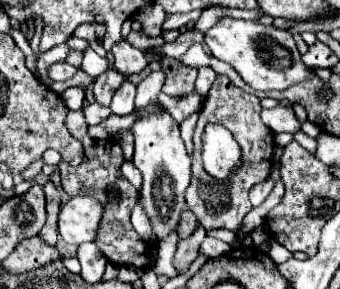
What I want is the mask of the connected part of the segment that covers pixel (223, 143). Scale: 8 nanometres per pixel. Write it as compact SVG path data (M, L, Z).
M206 124L202 134L204 170L224 182L242 166L242 150L228 128L222 124Z

